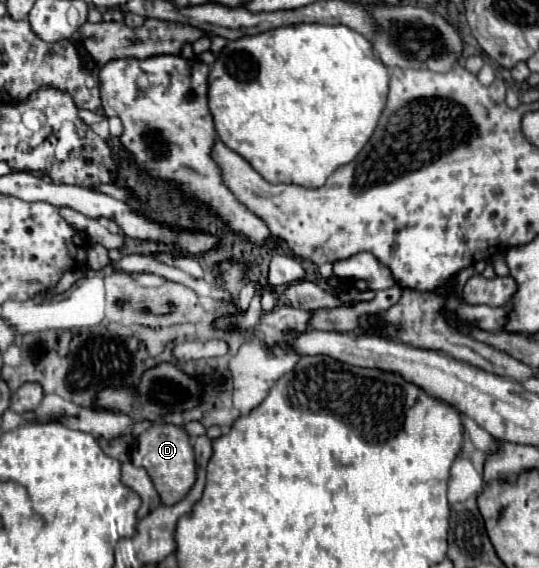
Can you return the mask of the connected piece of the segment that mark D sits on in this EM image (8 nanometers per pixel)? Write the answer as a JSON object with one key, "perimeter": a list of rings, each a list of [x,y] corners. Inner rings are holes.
{"perimeter":[[[153,425],[143,435],[139,435],[137,441],[135,463],[149,473],[163,505],[179,503],[195,483],[195,453],[189,435],[175,425]]]}

